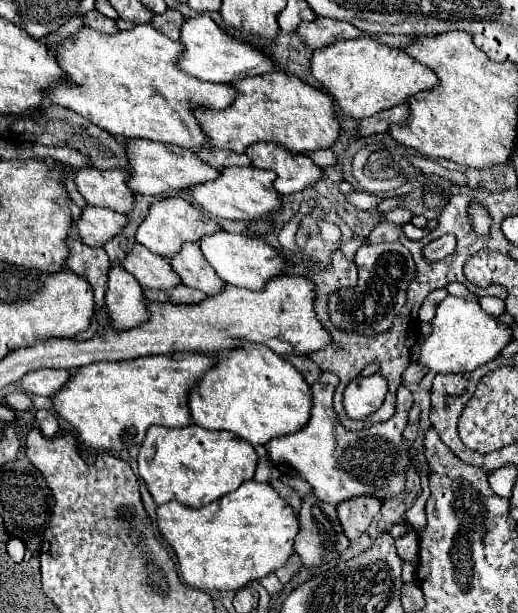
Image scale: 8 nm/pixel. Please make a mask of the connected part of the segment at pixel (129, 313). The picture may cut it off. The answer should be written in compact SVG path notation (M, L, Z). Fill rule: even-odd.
M113 266L109 270L105 306L117 330L139 326L141 322L145 322L145 318L149 318L145 310L145 300L141 294L143 294L143 288L135 282L135 278L129 272L121 270L119 266Z

